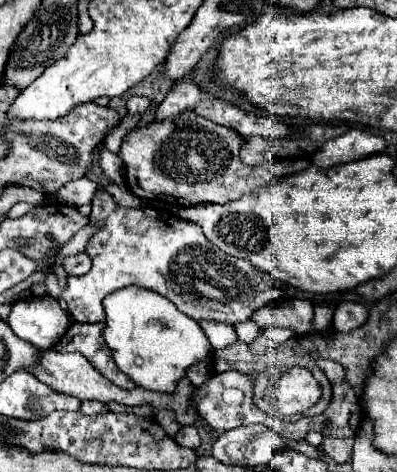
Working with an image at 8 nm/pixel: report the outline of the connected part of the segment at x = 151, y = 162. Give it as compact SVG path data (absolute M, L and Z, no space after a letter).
M186 110L176 118L134 128L124 138L118 156L124 160L130 192L144 200L162 200L178 206L196 206L204 202L228 204L310 166L308 160L296 158L274 162L266 168L248 168L240 162L242 144L244 138L236 130L214 124L196 112Z

